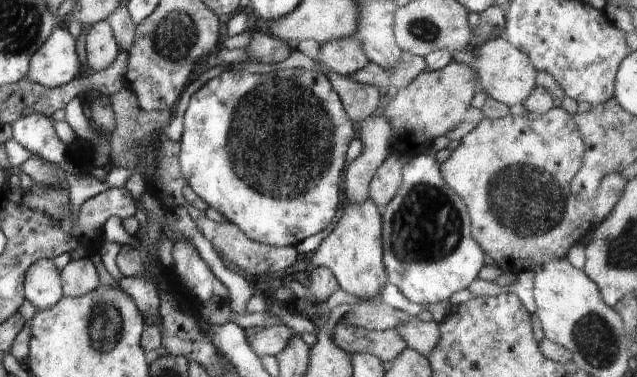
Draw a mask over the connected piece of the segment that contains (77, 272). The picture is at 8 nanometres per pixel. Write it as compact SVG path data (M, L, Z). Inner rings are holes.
M90 257L72 259L60 272L63 296L79 297L100 285L94 263Z

